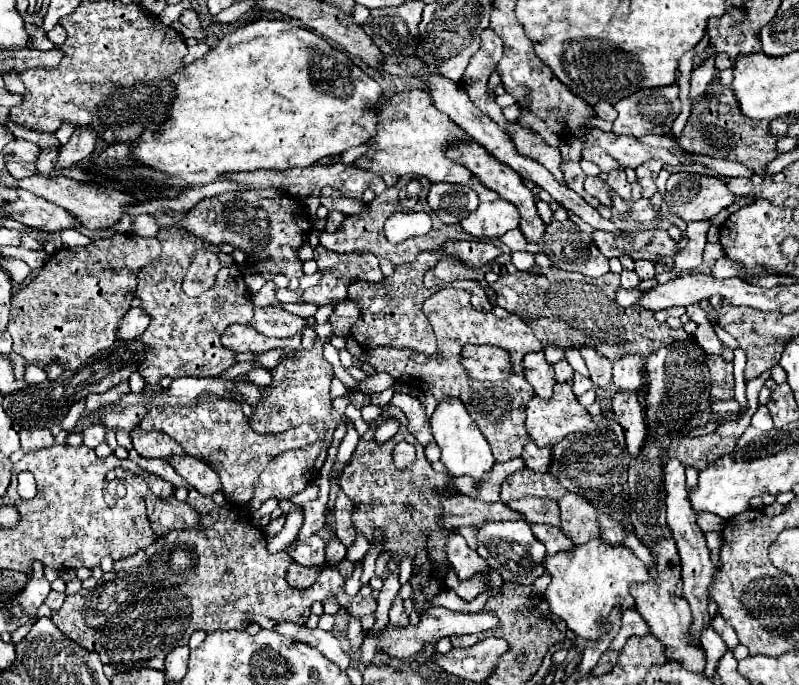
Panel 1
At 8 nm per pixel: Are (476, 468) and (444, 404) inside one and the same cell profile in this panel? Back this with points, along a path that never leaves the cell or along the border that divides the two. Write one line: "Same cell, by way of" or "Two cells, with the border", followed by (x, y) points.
Same cell, by way of (467, 449), (456, 433)

